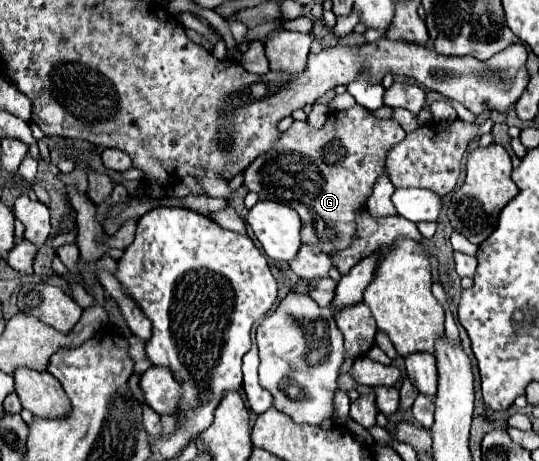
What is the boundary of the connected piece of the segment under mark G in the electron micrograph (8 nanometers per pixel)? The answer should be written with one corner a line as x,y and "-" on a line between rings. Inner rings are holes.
354,105
346,111
332,111
324,127
314,129
306,121
294,121
288,131
282,133
280,141
268,153
262,153
254,159
244,171
244,185
248,191
260,195
260,199
270,199
284,203
298,211
302,219
302,243
316,245
322,253
332,255
340,249
346,249
354,235
354,217
364,207
366,199
372,193
372,185
384,171
384,159
388,151
404,141
406,133
394,119
378,119
360,105

